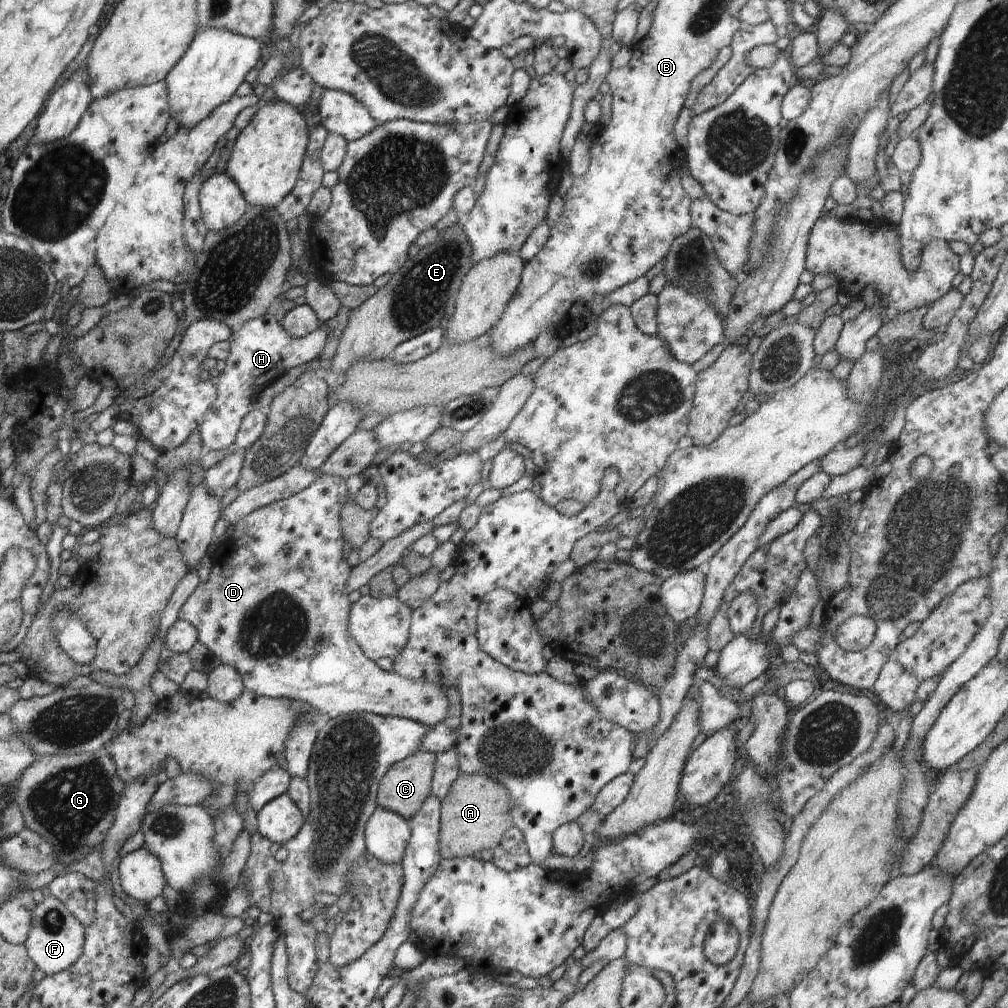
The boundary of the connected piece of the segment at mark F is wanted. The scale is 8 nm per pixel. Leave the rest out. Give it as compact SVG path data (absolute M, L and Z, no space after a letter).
M46 893L44 901L37 904L34 912L32 912L31 925L32 928L24 946L27 948L29 958L48 977L66 971L80 958L85 943L85 928L60 900Z

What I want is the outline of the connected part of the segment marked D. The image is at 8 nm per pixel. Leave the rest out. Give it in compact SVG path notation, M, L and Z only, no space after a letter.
M324 475L316 479L307 489L295 494L294 496L274 501L262 508L253 510L250 514L243 516L236 524L234 532L230 538L226 538L224 543L224 556L218 562L222 566L222 572L210 572L206 582L200 581L198 586L187 598L178 613L181 621L192 624L198 631L197 641L203 644L214 653L214 656L220 660L222 665L228 665L235 668L242 677L243 685L249 691L257 695L264 695L272 698L286 697L289 699L298 699L308 706L320 711L323 714L324 721L350 714L353 712L378 713L391 717L406 717L421 722L428 727L442 723L446 718L446 712L450 708L450 702L446 697L447 687L439 685L434 681L425 681L403 677L402 675L386 672L380 669L373 660L370 660L355 642L348 630L350 601L346 588L347 578L351 568L342 558L342 544L344 539L340 524L340 509L348 500L348 487L346 479Z

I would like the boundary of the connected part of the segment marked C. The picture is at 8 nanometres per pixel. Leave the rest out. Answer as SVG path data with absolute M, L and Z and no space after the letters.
M420 750L411 757L394 763L382 777L377 792L377 806L398 813L409 821L431 795L431 780L436 757L434 753Z

